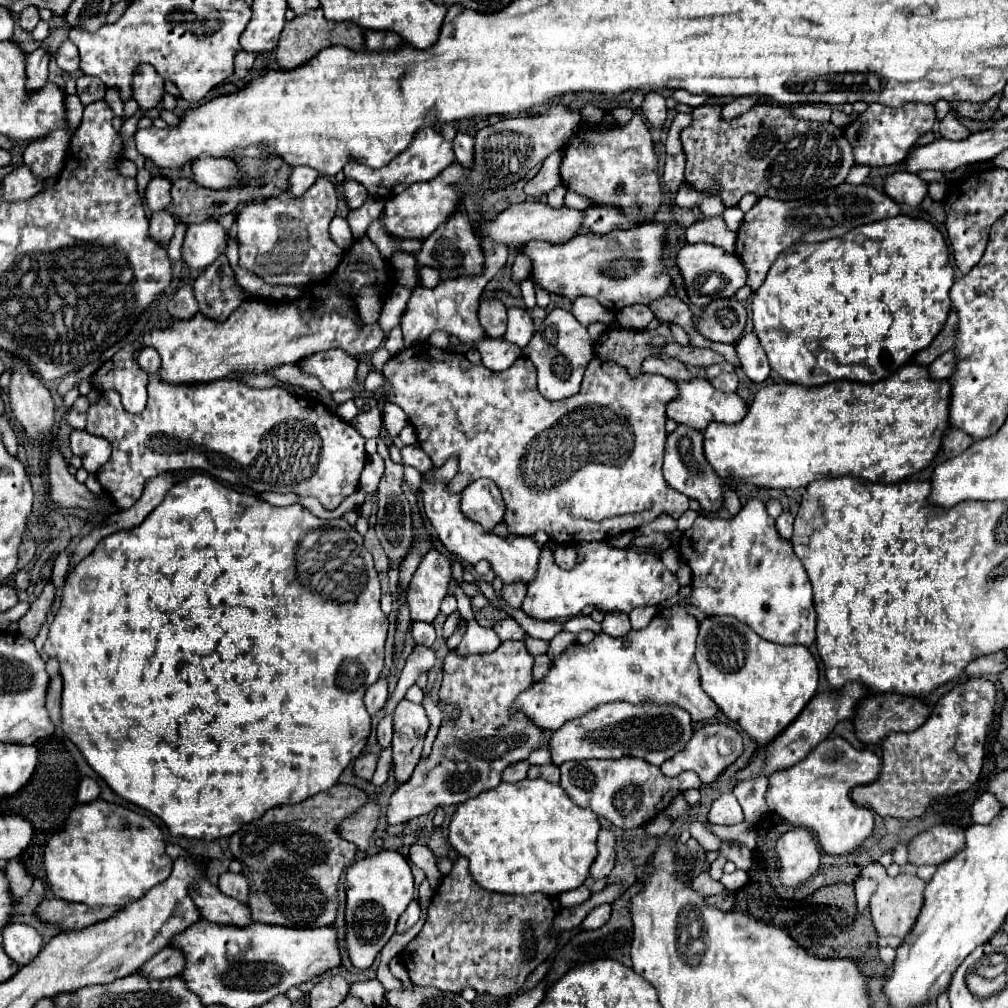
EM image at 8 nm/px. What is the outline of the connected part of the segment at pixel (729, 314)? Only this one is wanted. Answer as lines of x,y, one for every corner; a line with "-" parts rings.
717,299
717,303
709,303
703,311
703,315
697,321
697,331
711,341
719,341
719,343
735,343
741,339
743,331
745,331
745,319
747,319
747,311
743,307
741,301
737,299

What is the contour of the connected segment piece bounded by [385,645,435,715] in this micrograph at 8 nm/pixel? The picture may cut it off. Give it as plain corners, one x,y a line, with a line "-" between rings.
415,645
415,647
413,647
413,651
411,651
411,655
407,657
405,667
403,667
403,671
401,671
399,683
397,683
395,691
391,693
391,697
389,697
386,703
386,715
392,714
397,706
397,701
403,699
405,691
419,679
419,675
427,673
427,671
433,667
433,663
435,663
435,655
433,655
433,651
431,651
429,647
423,647
423,645

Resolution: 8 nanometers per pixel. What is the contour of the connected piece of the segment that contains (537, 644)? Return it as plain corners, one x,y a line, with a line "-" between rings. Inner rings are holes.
525,637
525,639
523,639
523,643
525,643
527,651
529,651
533,657
543,655
543,653
547,651
547,647
549,647
549,643
547,643
547,641
543,641
543,639
533,639
533,637

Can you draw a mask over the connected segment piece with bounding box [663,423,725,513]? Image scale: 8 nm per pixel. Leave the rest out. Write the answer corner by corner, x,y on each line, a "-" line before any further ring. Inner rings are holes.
679,423
673,433
667,433
665,439
665,457
663,457
663,477
669,487
677,489
679,493
687,495
689,499
697,499
701,503
701,511
719,511
723,505
721,489
723,489
723,479
707,467
707,461
703,459
703,437
699,429
693,429
689,425

